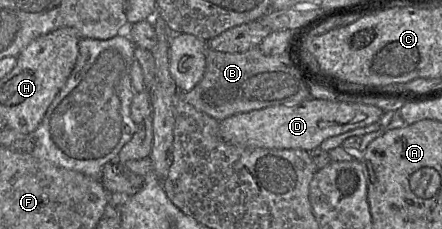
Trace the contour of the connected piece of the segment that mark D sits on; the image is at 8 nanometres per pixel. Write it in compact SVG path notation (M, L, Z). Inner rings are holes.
M309 99L292 105L277 105L239 113L219 122L219 132L224 141L248 148L301 149L311 151L327 138L368 126L378 121L383 110L376 106Z

